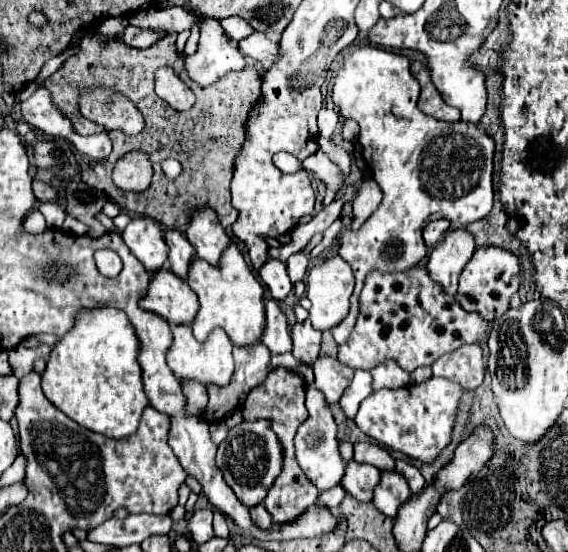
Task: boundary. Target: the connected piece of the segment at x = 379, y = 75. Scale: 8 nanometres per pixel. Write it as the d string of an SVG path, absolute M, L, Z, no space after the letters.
M356 49L342 69L338 71L332 87L332 101L338 107L340 115L346 119L354 119L360 125L358 143L362 145L362 155L366 159L366 165L372 173L372 179L382 189L382 201L378 209L366 219L366 223L358 229L346 229L340 237L340 257L350 263L354 269L354 293L350 297L350 311L346 319L332 327L332 337L338 345L342 345L348 339L348 333L352 333L352 325L356 323L358 313L358 297L360 289L364 285L364 277L368 275L368 269L380 269L382 273L390 271L404 271L412 265L418 265L426 257L426 245L422 241L422 229L428 221L446 217L452 223L468 225L472 221L484 219L492 209L492 161L494 161L494 139L480 131L478 125L466 123L466 121L440 121L434 119L418 109L417 102L420 95L420 85L412 73L410 73L410 61L402 55L384 51L384 49Z

